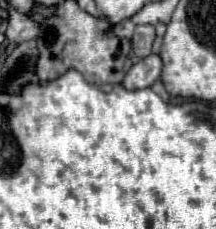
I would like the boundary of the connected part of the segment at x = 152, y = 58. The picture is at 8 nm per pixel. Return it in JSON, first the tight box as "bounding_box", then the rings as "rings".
{"bounding_box":[122,55,162,89],"rings":[[[148,55],[130,67],[122,85],[128,89],[146,89],[160,77],[160,71],[162,59],[158,55]]]}

